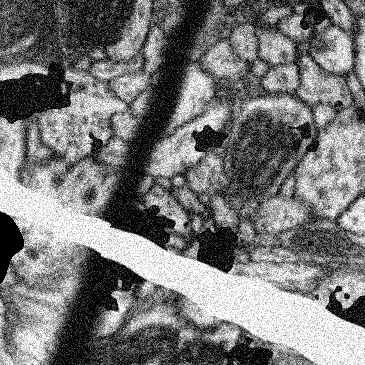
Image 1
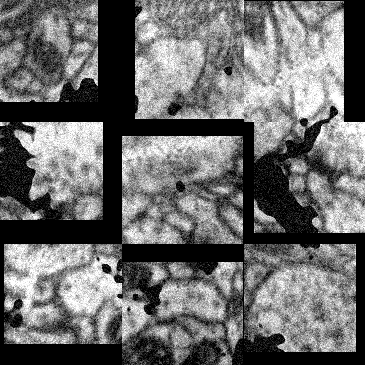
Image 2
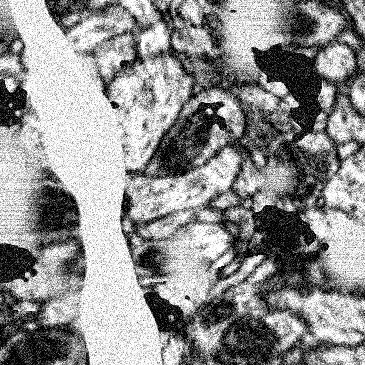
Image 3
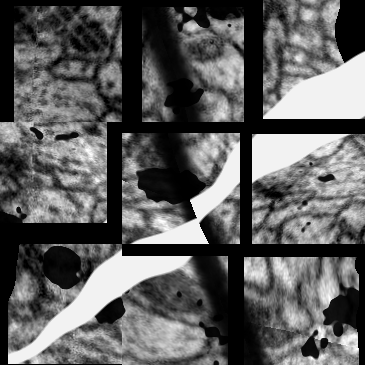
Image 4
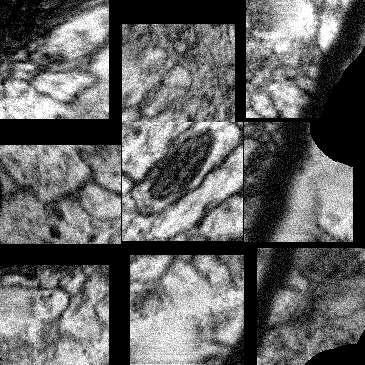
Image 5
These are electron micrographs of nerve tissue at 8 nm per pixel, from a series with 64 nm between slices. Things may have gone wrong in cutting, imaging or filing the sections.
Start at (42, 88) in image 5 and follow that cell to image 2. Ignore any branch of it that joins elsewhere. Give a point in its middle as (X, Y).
(22, 81)

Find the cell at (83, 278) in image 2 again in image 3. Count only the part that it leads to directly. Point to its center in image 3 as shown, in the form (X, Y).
(180, 295)

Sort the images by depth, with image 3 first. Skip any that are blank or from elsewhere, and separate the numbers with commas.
3, 1, 5, 4, 2

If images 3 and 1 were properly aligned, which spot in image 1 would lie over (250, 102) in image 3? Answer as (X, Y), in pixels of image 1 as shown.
(223, 70)

